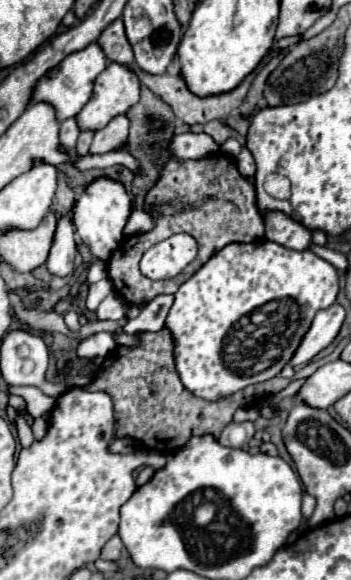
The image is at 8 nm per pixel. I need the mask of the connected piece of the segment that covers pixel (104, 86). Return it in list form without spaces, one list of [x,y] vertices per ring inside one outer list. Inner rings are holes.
[[[111,62],[95,80],[93,96],[75,116],[79,130],[101,130],[111,118],[125,114],[139,100],[139,78],[121,64]]]

